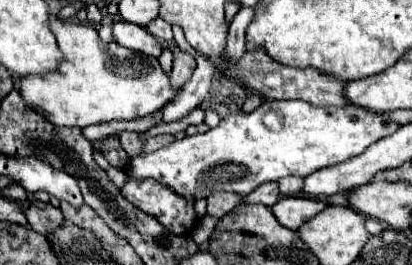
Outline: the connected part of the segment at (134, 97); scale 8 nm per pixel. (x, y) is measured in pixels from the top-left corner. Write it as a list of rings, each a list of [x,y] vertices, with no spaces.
[[[51,19],[49,27],[65,55],[61,69],[49,75],[21,79],[19,91],[33,109],[45,111],[49,121],[69,127],[119,121],[115,117],[147,117],[163,109],[179,93],[169,83],[169,73],[161,69],[157,57],[125,49],[117,43],[103,43],[91,25]]]

